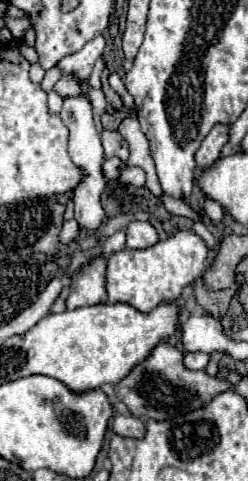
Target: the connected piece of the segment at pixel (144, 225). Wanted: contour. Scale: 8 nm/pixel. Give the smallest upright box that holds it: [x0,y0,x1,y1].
[125,222,159,250]

